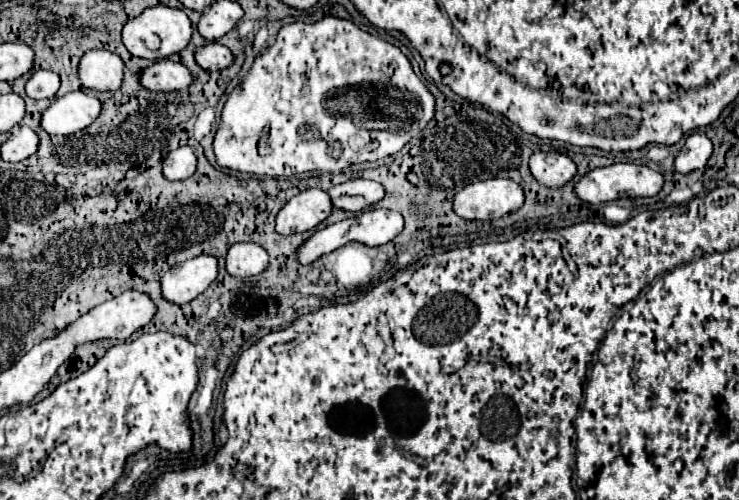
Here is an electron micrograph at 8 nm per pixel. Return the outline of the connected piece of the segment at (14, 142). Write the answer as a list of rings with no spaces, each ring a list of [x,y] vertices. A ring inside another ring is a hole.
[[[25,125],[17,127],[17,129],[13,129],[11,137],[3,141],[1,159],[7,161],[7,163],[23,161],[37,151],[37,145],[39,145],[39,137],[33,129],[25,127]]]

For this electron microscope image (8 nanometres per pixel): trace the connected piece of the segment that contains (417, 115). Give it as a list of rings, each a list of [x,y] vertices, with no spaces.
[[[327,13],[315,23],[283,25],[275,43],[255,57],[245,83],[235,87],[225,101],[213,149],[221,167],[243,173],[269,177],[291,177],[319,169],[335,173],[353,163],[377,161],[401,151],[431,119],[435,119],[435,95],[415,75],[403,51],[361,31],[353,21]]]

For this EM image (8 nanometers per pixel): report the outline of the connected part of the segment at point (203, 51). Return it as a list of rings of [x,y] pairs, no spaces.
[[[219,43],[199,45],[199,47],[195,47],[193,55],[195,55],[197,65],[205,71],[221,71],[221,69],[229,67],[233,61],[231,51]]]

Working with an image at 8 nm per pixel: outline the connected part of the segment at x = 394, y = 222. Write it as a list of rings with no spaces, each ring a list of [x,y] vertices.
[[[371,209],[371,211],[363,211],[359,213],[357,217],[349,217],[345,221],[339,221],[339,223],[333,223],[333,225],[327,225],[325,229],[319,229],[315,231],[307,241],[303,241],[297,249],[297,261],[301,265],[309,265],[313,261],[317,261],[319,257],[351,243],[351,241],[359,241],[359,243],[365,243],[369,247],[379,247],[379,245],[385,245],[389,241],[393,241],[403,229],[403,217],[401,213],[397,211],[391,211],[391,209]]]

